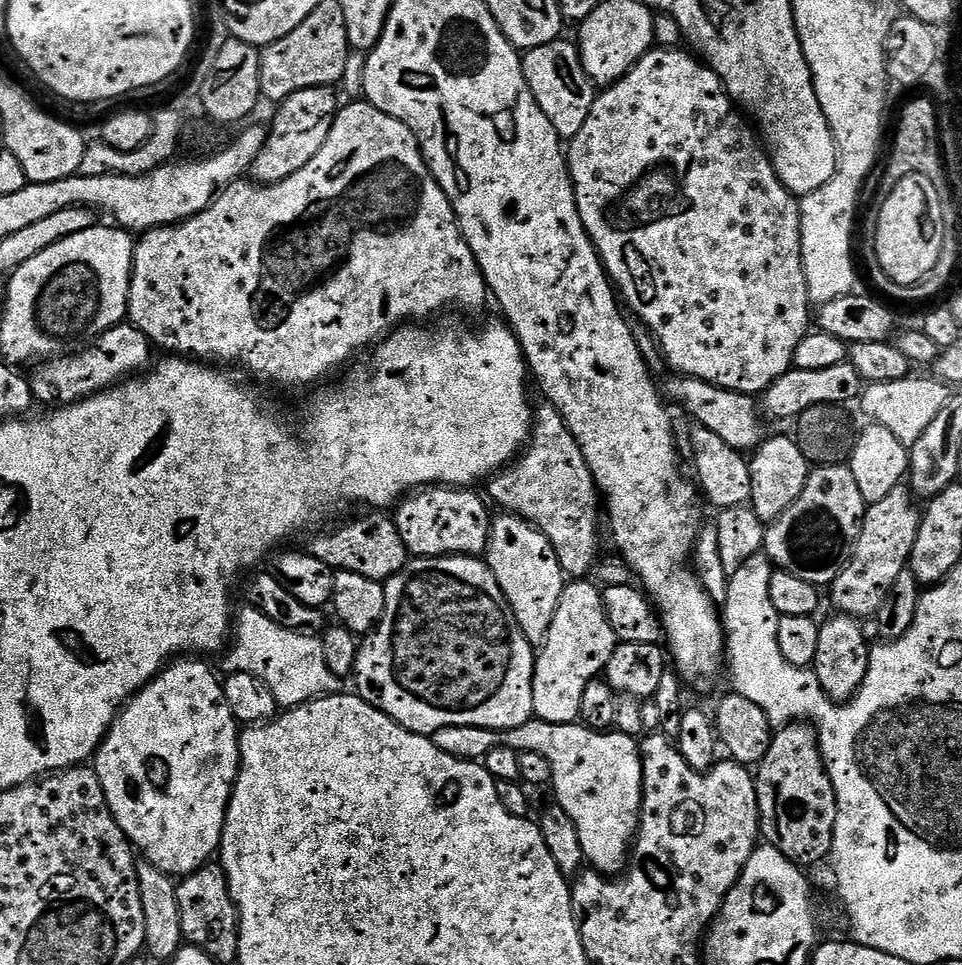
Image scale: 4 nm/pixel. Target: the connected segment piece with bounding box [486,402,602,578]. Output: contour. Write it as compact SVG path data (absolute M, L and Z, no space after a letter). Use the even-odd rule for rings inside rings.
M547 402L541 405L541 408L539 405L535 409L530 439L522 455L515 462L499 469L487 481L489 484L486 496L495 507L497 504L505 513L522 517L542 534L546 534L550 546L554 546L554 554L558 554L558 562L562 566L565 577L584 578L589 575L601 555L600 520L596 517L596 511L599 508L601 511L602 504L598 499L596 480L582 454L582 446L578 446L578 438L570 434L570 426L566 426L566 418L562 418L562 414L554 405Z

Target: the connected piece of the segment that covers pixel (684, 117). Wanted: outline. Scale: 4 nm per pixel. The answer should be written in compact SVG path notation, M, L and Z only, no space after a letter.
M657 47L647 52L617 84L607 85L597 95L590 110L590 118L586 118L582 130L578 130L576 137L567 145L568 174L572 178L572 189L576 192L582 226L600 253L604 271L618 289L623 303L632 307L631 315L641 320L656 337L667 367L673 368L673 373L691 376L693 380L755 397L763 394L775 380L792 369L794 350L798 350L798 342L802 342L802 338L810 331L810 301L802 266L800 200L790 190L786 190L778 178L772 157L768 155L761 137L742 115L741 109L728 97L721 80L695 55L680 51Z

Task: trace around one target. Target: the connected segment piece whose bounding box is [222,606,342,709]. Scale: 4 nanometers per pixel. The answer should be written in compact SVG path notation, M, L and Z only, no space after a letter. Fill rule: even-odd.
M247 607L241 612L239 609L235 617L234 639L222 656L225 673L249 672L262 678L262 682L270 686L277 705L285 709L305 704L307 700L316 700L319 696L335 696L341 691L341 677L332 673L330 666L326 666L319 635L278 626L278 622L270 622L270 618L266 618L259 608Z

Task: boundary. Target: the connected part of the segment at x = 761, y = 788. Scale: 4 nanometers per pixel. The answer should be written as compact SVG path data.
M793 722L784 725L783 728L775 729L772 741L770 742L770 750L766 750L766 758L762 758L762 762L755 769L756 777L756 793L758 794L758 810L760 811L760 835L767 843L785 856L788 860L793 860L801 866L809 866L808 864L816 864L819 860L827 861L829 859L832 843L834 842L834 826L838 818L838 802L834 794L834 782L830 782L830 774L824 765L824 759L820 753L820 739L816 733L815 727L807 722Z

